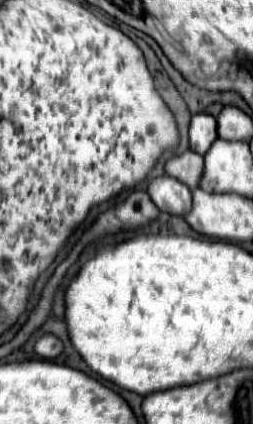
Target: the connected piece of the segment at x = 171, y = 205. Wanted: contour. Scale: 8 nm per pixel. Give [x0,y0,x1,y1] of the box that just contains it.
[146,174,190,216]

